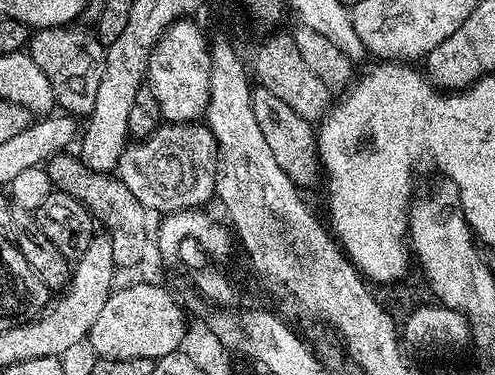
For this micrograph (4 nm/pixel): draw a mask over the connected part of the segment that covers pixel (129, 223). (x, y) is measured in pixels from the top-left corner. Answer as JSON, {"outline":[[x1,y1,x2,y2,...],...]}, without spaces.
{"outline":[[61,153,47,160,46,168,51,184,60,191,76,197,90,210,90,214,106,227,111,240,115,266,136,265,145,260,148,247,148,218,146,208,132,195,128,187,117,176,93,172,77,156]]}

